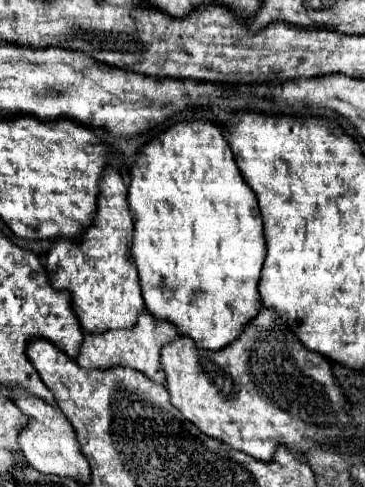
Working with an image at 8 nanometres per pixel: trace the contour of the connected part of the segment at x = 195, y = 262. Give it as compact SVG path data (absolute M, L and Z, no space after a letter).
M184 121L184 123L174 123L168 131L160 133L154 137L150 143L142 147L142 151L136 155L134 167L130 171L130 189L128 189L128 203L134 219L134 241L132 241L132 257L140 275L140 287L142 295L146 301L146 309L156 315L158 319L164 319L172 325L176 325L178 333L184 337L190 337L198 349L208 349L208 351L218 351L224 349L230 341L234 341L252 321L258 311L260 311L260 295L258 295L258 279L262 271L262 263L266 257L266 241L264 241L264 231L262 231L262 217L258 209L258 201L250 185L242 179L234 155L230 151L230 145L226 143L222 131L208 123L208 121Z

